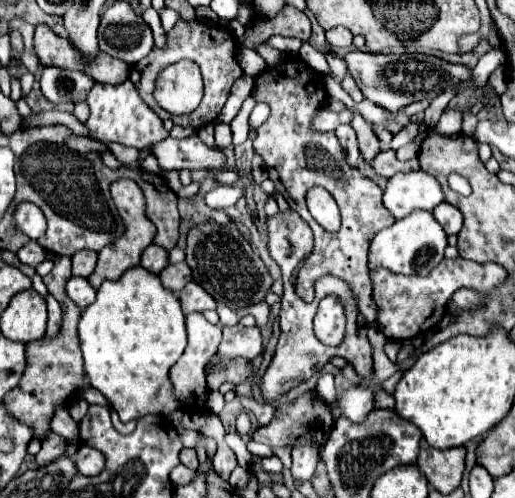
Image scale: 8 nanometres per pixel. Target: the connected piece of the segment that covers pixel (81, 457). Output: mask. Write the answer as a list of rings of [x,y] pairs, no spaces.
[[[79,446],[73,462],[83,476],[95,476],[103,470],[103,454],[91,446]]]

